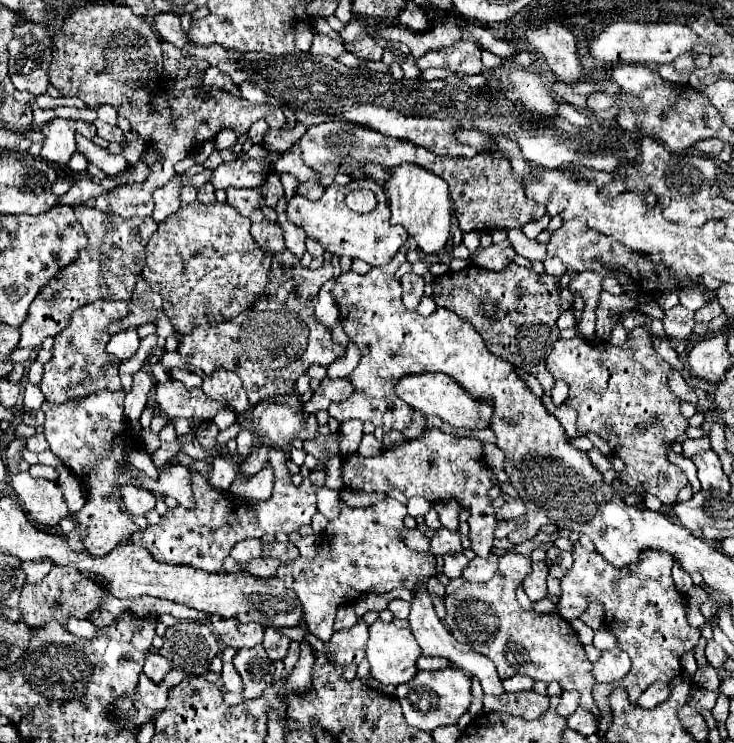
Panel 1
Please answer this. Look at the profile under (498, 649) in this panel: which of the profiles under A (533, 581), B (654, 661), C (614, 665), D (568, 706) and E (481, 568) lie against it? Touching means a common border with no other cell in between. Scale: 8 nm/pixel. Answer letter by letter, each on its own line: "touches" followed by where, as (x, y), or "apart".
A: touches (528, 573)
B: touches (562, 617)
C: touches (594, 675)
D: touches (575, 691)
E: touches (491, 578)

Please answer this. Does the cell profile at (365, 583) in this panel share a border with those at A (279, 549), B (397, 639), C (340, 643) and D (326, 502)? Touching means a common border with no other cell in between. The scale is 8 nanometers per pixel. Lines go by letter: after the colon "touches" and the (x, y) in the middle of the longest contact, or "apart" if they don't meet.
A: touches (291, 562)
B: apart
C: touches (318, 637)
D: touches (339, 513)

